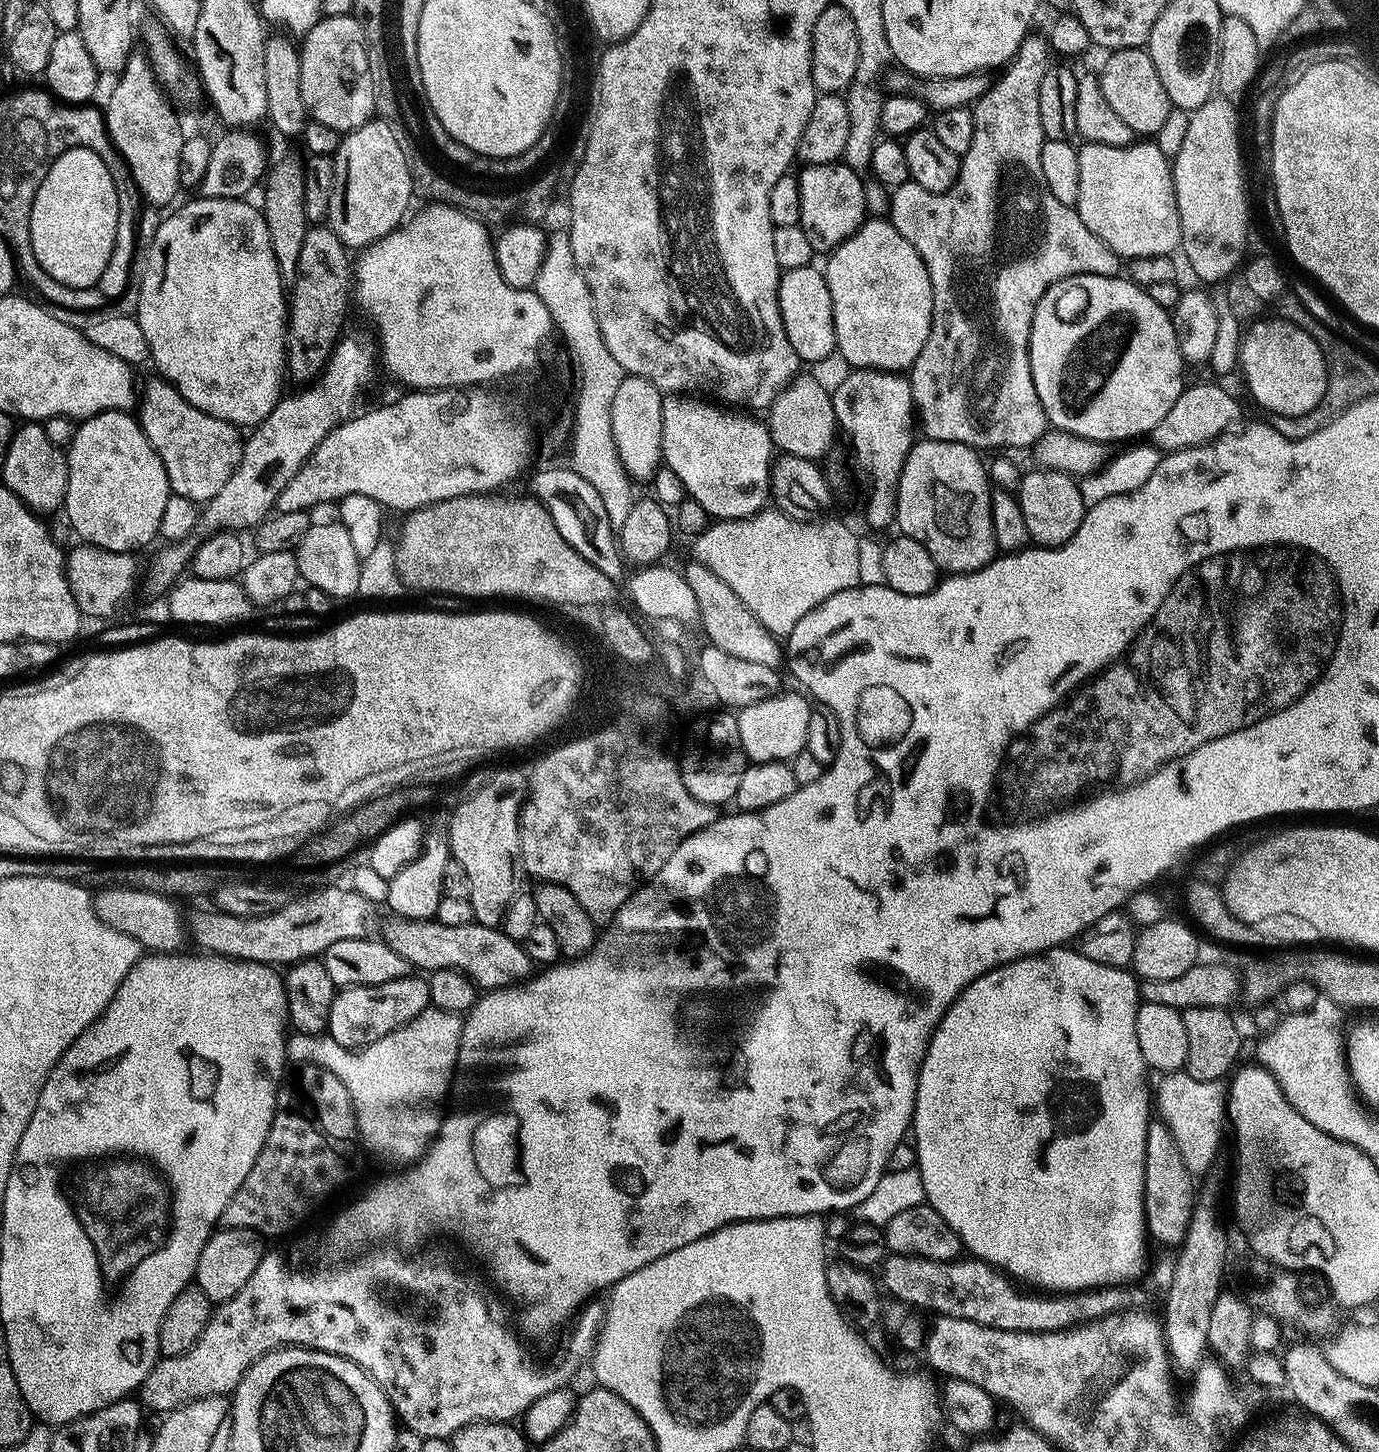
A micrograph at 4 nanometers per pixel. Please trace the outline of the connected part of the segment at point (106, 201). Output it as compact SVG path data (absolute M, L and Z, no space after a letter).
M68 148L46 170L30 210L30 242L37 266L75 288L99 285L118 230L118 190L106 162L89 148Z

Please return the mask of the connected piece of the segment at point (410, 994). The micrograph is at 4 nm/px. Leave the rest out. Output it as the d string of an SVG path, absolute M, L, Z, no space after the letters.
M409 974L394 982L382 982L382 986L341 988L330 1006L326 1032L334 1038L334 1042L338 1042L338 1046L365 1048L370 1042L378 1042L378 1038L398 1030L429 1007L428 981L420 974Z

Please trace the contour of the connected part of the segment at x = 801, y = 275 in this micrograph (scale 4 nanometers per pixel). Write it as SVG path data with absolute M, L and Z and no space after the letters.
M807 264L798 270L781 271L778 286L778 306L782 314L782 326L790 346L800 355L801 361L816 364L836 352L834 334L834 310L830 302L830 290L819 267Z

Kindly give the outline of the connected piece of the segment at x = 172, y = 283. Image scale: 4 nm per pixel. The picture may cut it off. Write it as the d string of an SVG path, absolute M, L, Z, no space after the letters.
M200 196L189 204L172 212L156 228L152 236L152 245L148 248L148 257L144 260L144 277L140 280L140 297L136 300L134 315L138 326L142 326L142 334L146 334L148 355L151 363L156 363L155 371L169 380L198 410L210 414L214 418L222 418L237 426L255 426L261 424L274 410L274 406L282 398L280 387L286 380L286 321L288 319L289 301L286 299L286 282L280 277L278 262L274 258L274 246L270 242L270 230L264 221L264 213L259 207L247 204L247 199L227 200L226 198L210 198Z

